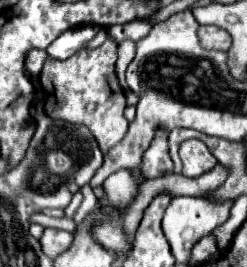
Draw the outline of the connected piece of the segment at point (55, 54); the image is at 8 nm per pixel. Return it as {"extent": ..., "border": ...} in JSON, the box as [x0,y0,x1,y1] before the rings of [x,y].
{"extent":[48,26,98,58],"border":[[[82,26],[82,28],[74,28],[74,30],[68,30],[68,32],[62,32],[48,48],[48,56],[50,58],[70,58],[72,54],[76,54],[78,50],[84,48],[84,44],[88,40],[92,40],[94,36],[98,34],[98,28],[96,26]]]}

